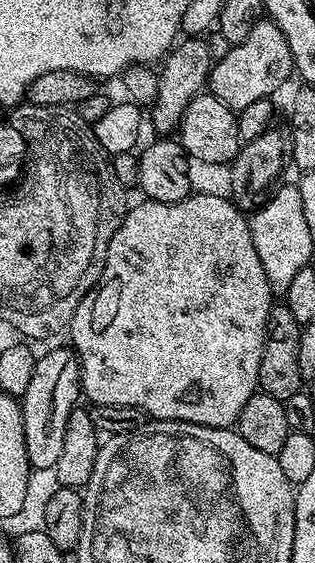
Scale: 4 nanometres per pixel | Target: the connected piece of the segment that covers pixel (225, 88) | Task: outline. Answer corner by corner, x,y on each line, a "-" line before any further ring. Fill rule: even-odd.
264,19
255,24
253,31
249,31
249,36
240,45
231,46
229,55
225,55
225,59
212,64
209,92
212,97
221,99
221,103
225,103
231,109
238,111
249,107
249,103
268,100
272,96
270,93
274,89
281,88
286,83
287,76
292,76
294,68
295,58
289,51
289,43
285,39
281,27
277,27
277,23
273,20

